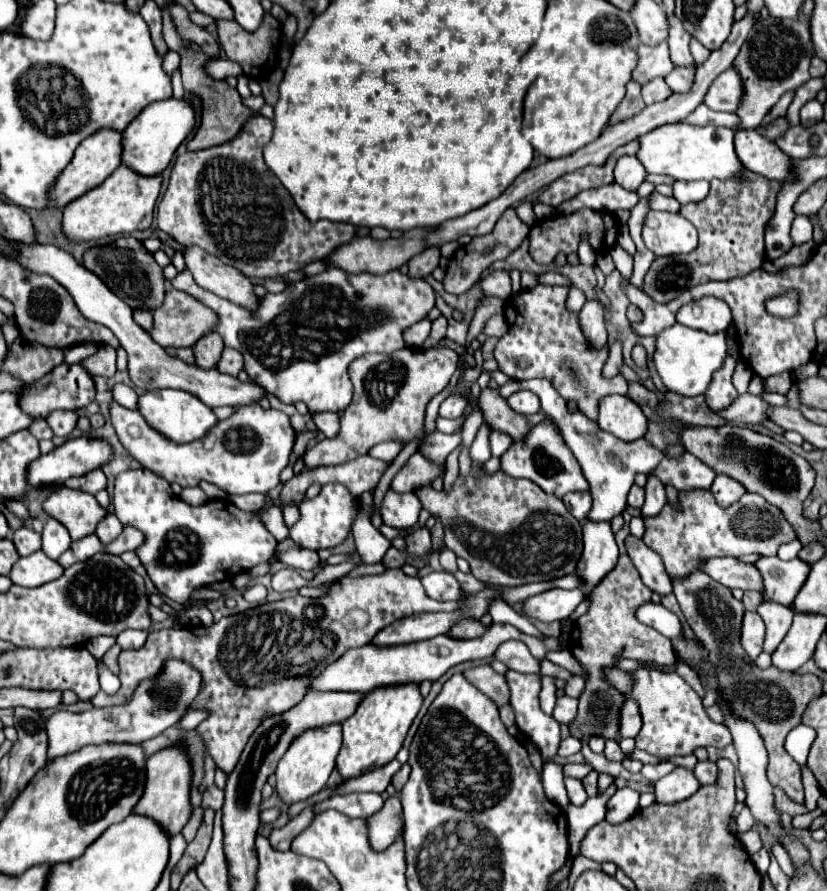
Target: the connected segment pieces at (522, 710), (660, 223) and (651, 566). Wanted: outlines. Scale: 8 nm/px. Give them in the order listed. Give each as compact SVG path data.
M509 670L507 682L511 688L511 706L515 710L519 732L537 744L545 760L553 758L561 736L555 718L547 716L540 707L541 675Z
M649 210L643 224L643 240L655 256L687 254L697 248L697 230L681 214Z
M629 536L625 540L625 546L627 546L627 554L631 556L635 568L639 570L641 574L641 580L643 584L651 590L651 592L657 592L659 596L667 596L673 592L673 586L671 586L671 578L669 574L665 572L663 568L663 560L659 554L655 554L651 548L645 546L643 540L635 538L635 536Z

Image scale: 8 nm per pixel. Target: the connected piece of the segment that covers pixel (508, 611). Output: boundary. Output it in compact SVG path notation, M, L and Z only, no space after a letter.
M501 598L490 602L489 610L493 623L511 624L521 632L538 638L544 637L543 634L535 629L536 627L525 617L519 615L509 604Z

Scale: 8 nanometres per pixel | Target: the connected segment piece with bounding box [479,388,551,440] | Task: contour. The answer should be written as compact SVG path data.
M491 388L481 390L479 408L483 412L485 422L493 430L505 432L505 434L513 436L515 440L523 440L525 432L529 432L529 428L533 428L533 424L539 424L541 420L551 420L543 412L537 412L537 414L531 414L531 416L521 416L521 414L513 412L509 408L509 404L505 402L505 398L501 398L497 394L497 390L491 390Z

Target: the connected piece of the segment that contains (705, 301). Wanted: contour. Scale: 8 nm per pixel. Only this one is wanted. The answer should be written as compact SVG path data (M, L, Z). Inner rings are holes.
M705 296L693 304L685 304L677 312L677 322L689 328L697 328L703 332L727 332L731 324L729 306L713 296Z

